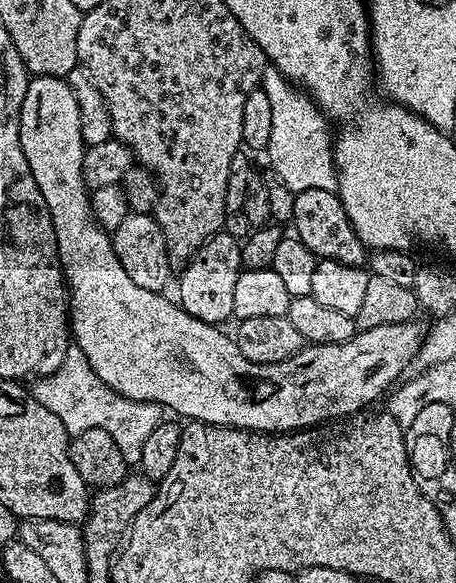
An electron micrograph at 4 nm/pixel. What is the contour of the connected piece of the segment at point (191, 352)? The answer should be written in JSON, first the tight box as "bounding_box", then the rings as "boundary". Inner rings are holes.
{"bounding_box":[19,76,425,434],"boundary":[[[35,76],[28,81],[25,100],[21,104],[19,131],[21,132],[21,152],[25,152],[25,160],[29,160],[29,172],[33,172],[33,180],[37,180],[37,188],[45,200],[45,208],[49,208],[49,216],[53,220],[53,232],[55,233],[57,252],[59,253],[59,267],[63,270],[63,280],[69,295],[70,337],[73,339],[74,345],[79,346],[81,352],[85,352],[85,360],[89,360],[89,368],[93,368],[93,372],[97,372],[100,380],[109,388],[116,390],[121,396],[138,402],[156,402],[161,408],[167,409],[168,406],[173,413],[180,414],[180,416],[175,416],[183,420],[208,422],[214,426],[235,426],[239,430],[254,430],[265,434],[289,434],[296,430],[318,428],[324,424],[350,418],[366,411],[370,407],[367,405],[370,402],[377,401],[395,381],[398,383],[408,373],[408,371],[406,372],[407,365],[418,359],[419,349],[423,343],[425,333],[425,326],[422,326],[419,320],[402,322],[401,324],[381,324],[381,328],[359,330],[345,344],[325,344],[324,346],[307,344],[289,360],[281,360],[273,364],[257,364],[253,360],[241,356],[238,346],[235,345],[235,339],[230,333],[226,334],[223,328],[218,325],[202,322],[193,316],[189,316],[189,312],[185,312],[178,301],[171,299],[170,302],[166,298],[168,296],[166,293],[150,290],[149,288],[140,288],[127,275],[125,268],[121,268],[121,260],[117,260],[112,235],[96,222],[94,213],[91,211],[91,195],[89,187],[83,179],[83,152],[85,147],[81,140],[81,118],[77,116],[77,98],[73,96],[66,78],[40,78]]]}

